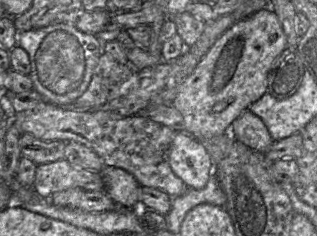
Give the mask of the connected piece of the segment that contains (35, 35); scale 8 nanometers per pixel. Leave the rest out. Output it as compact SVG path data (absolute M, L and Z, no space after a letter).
M66 23L18 33L17 45L29 56L29 78L33 90L57 106L71 106L88 88L101 55L101 44L95 35L84 33Z

